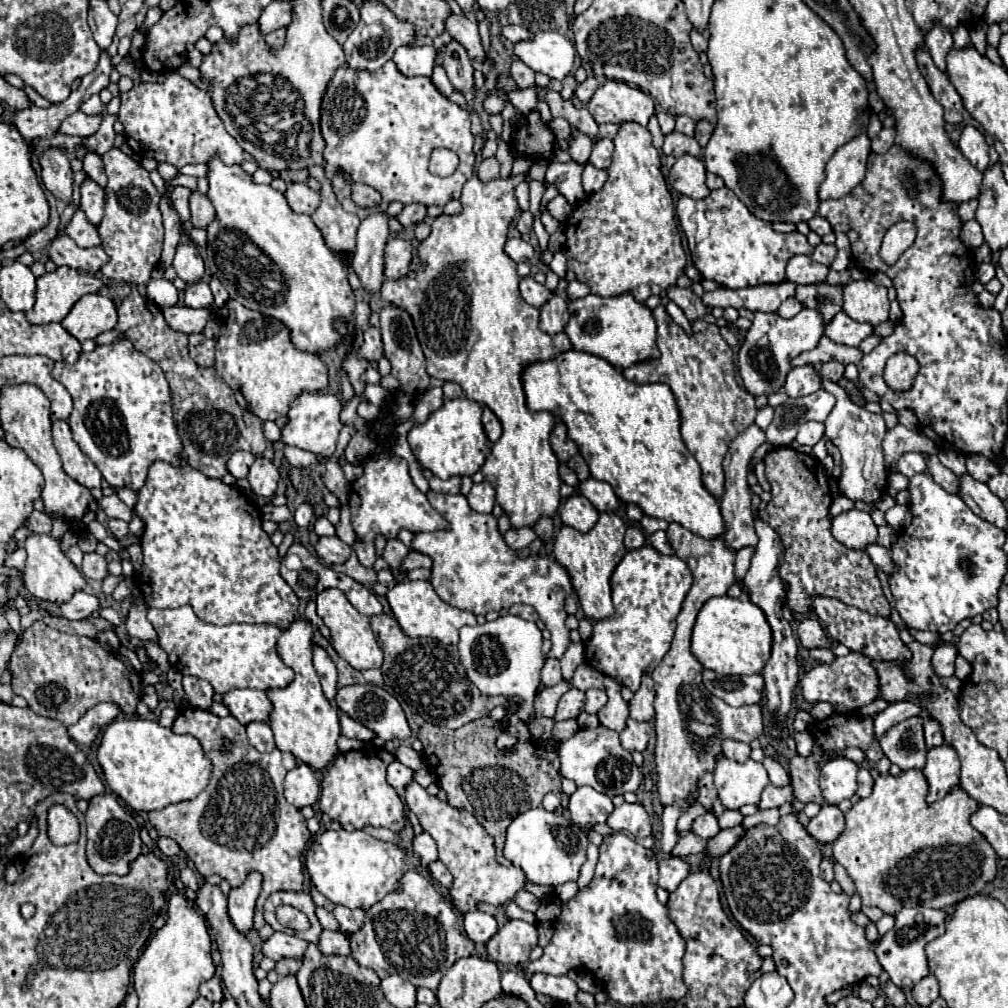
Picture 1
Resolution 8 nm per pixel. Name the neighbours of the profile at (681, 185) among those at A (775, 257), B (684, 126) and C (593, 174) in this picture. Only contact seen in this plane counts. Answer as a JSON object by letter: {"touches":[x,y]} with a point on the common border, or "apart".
{"A":{"touches":[695,198]},"B":"apart","C":"apart"}

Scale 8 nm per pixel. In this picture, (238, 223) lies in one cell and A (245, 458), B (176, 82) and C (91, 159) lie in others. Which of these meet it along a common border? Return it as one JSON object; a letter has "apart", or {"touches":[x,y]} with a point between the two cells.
{"A":"apart","B":{"touches":[222,161]},"C":"apart"}

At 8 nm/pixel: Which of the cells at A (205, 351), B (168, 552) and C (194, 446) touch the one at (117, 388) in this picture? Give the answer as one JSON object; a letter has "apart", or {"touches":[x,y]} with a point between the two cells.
{"A":"apart","B":{"touches":[152,463]},"C":{"touches":[171,404]}}

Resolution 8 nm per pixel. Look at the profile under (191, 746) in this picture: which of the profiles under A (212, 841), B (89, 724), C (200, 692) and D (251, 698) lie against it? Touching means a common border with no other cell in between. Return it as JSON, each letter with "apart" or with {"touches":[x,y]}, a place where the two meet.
{"A":{"touches":[205,755]},"B":{"touches":[110,722]},"C":"apart","D":"apart"}

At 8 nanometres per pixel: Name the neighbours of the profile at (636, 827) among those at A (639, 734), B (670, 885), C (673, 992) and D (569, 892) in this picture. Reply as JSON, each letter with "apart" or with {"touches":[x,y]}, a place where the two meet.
{"A":"apart","B":"apart","C":{"touches":[627,834]},"D":"apart"}

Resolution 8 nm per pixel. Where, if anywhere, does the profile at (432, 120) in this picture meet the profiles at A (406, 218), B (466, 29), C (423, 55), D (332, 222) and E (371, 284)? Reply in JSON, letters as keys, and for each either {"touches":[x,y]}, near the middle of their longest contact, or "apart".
{"A":{"touches":[418,203]},"B":"apart","C":{"touches":[405,74]},"D":{"touches":[336,196]},"E":{"touches":[373,213]}}

